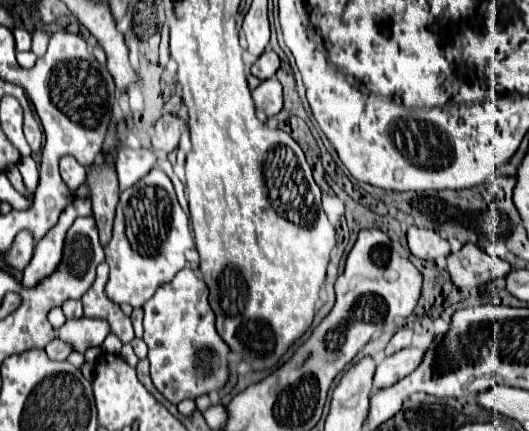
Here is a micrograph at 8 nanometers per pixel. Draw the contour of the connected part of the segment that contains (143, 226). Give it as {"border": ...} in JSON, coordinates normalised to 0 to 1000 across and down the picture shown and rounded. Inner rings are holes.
{"border":[[[293,387],[270,420],[229,448],[214,550],[198,573],[210,624],[198,661],[202,694],[217,708],[244,703],[251,717],[270,712],[304,657],[319,657],[353,615],[350,582],[365,573],[357,508],[335,466],[327,425],[301,387]]]}

